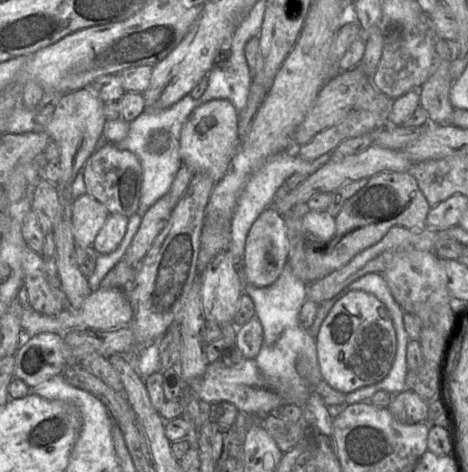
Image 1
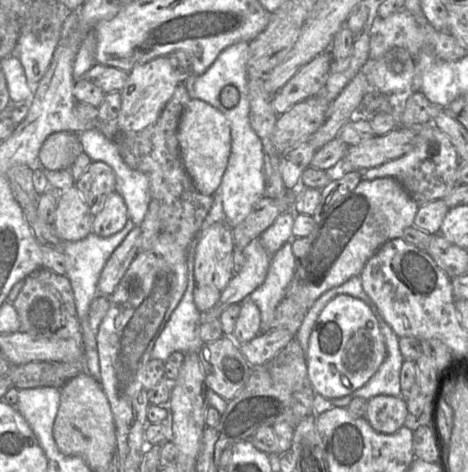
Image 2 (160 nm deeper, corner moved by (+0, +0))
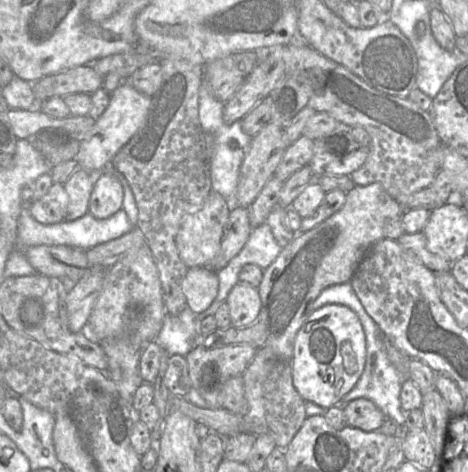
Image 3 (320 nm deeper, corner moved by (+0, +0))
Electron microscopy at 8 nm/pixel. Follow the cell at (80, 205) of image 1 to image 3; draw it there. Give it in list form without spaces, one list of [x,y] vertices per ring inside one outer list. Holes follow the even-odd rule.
[[[54,183],[40,200],[28,204],[28,211],[41,224],[56,224],[65,220],[68,203],[64,184]]]

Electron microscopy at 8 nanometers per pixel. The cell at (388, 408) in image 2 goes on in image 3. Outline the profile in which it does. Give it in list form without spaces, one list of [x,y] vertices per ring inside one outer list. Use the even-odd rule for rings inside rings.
[[[366,398],[355,399],[342,408],[348,425],[365,432],[377,431],[386,420],[384,413]]]

